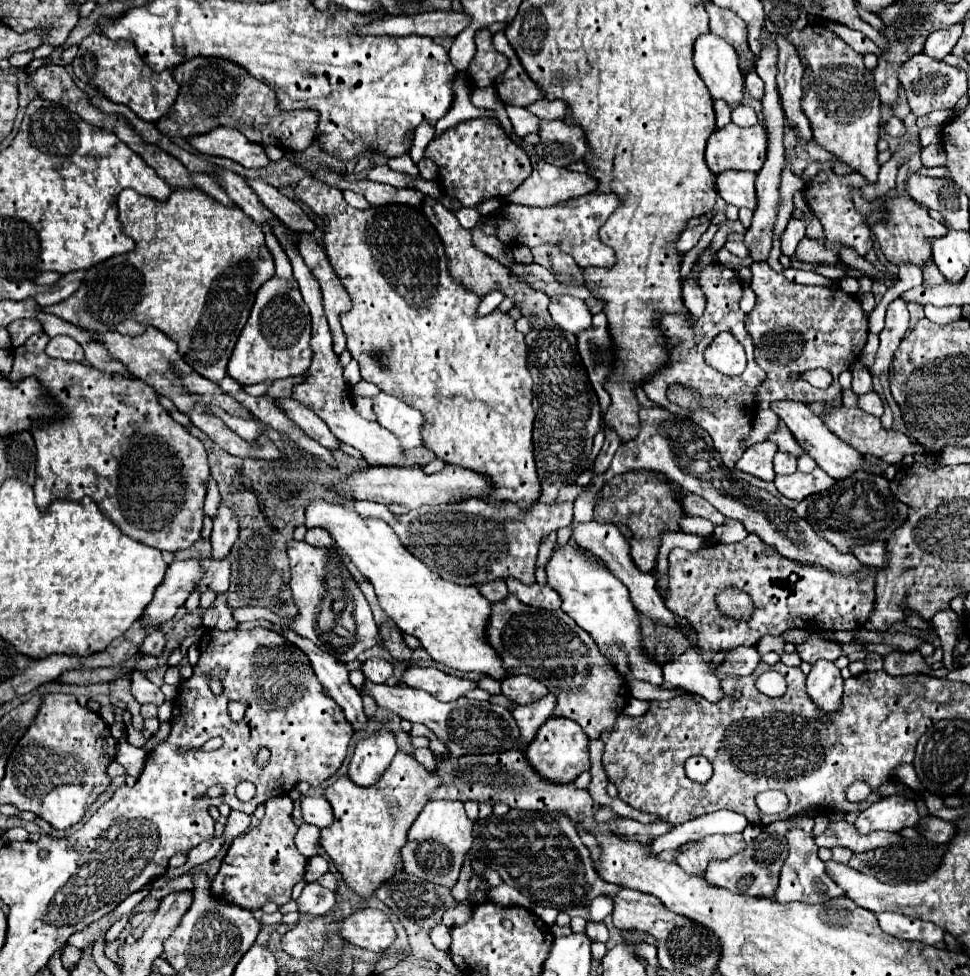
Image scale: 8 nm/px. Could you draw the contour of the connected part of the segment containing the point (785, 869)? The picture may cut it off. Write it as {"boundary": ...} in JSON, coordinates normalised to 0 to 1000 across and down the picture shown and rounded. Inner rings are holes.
{"boundary":[[[818,846],[811,852],[811,865],[813,865],[813,877],[809,885],[805,887],[805,898],[803,898],[803,908],[799,912],[799,922],[801,924],[832,924],[832,926],[848,926],[857,920],[869,918],[869,912],[857,902],[857,898],[851,891],[851,885],[842,877],[842,865],[838,857],[830,855],[824,846]]]}

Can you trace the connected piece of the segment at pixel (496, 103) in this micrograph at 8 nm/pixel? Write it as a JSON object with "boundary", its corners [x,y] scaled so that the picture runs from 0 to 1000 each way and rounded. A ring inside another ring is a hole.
{"boundary":[[[508,88],[490,91],[491,93],[485,95],[486,105],[490,110],[506,112],[510,114],[512,121],[524,139],[529,144],[533,144],[535,140],[531,137],[528,127],[524,121],[521,109],[515,102],[510,90]]]}

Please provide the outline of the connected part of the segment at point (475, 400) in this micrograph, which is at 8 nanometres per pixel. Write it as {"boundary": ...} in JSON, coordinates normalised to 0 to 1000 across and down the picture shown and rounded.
{"boundary":[[[312,182],[306,191],[304,191],[304,203],[308,207],[312,207],[314,211],[319,211],[335,230],[335,258],[337,264],[347,281],[347,285],[352,287],[354,295],[358,297],[358,301],[362,303],[364,309],[364,318],[358,322],[352,322],[352,334],[354,340],[358,344],[358,359],[362,361],[362,365],[370,371],[372,375],[372,385],[378,391],[385,391],[391,395],[391,400],[405,404],[413,410],[418,410],[422,416],[430,418],[436,422],[438,426],[438,434],[434,439],[434,453],[438,459],[442,459],[451,469],[455,469],[459,475],[467,475],[467,477],[475,477],[475,480],[484,480],[492,486],[500,486],[500,490],[506,492],[506,506],[502,510],[498,510],[504,516],[512,516],[516,518],[519,514],[529,514],[533,516],[537,523],[547,523],[547,518],[556,512],[558,508],[558,494],[552,482],[552,469],[549,469],[549,453],[547,453],[547,443],[549,443],[549,430],[552,430],[552,422],[549,422],[549,389],[547,383],[543,379],[543,352],[539,348],[539,342],[531,338],[531,328],[525,322],[516,322],[514,318],[510,318],[504,324],[492,326],[490,318],[496,309],[496,303],[488,301],[486,297],[479,297],[479,293],[467,289],[467,285],[463,285],[463,277],[461,277],[461,264],[459,264],[459,256],[455,252],[455,244],[451,244],[451,238],[446,236],[446,232],[442,230],[442,225],[438,223],[438,219],[434,215],[422,215],[422,211],[391,211],[391,213],[380,213],[380,215],[368,215],[364,211],[360,211],[354,203],[354,197],[349,193],[343,193],[339,189],[335,189],[333,184],[327,182]]]}

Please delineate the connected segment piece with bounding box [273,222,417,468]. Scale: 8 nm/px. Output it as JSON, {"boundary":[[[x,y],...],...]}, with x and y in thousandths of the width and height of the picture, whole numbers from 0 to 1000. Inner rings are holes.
{"boundary":[[[286,227],[284,234],[281,234],[281,238],[284,238],[286,246],[290,248],[292,256],[298,262],[298,268],[300,268],[302,281],[304,281],[304,287],[308,289],[308,295],[310,295],[310,301],[312,301],[314,311],[319,314],[319,320],[321,320],[321,336],[323,336],[323,340],[321,340],[323,371],[321,371],[321,375],[316,379],[314,391],[302,395],[300,408],[306,410],[306,412],[310,412],[312,416],[321,418],[339,436],[339,441],[352,453],[362,455],[364,459],[368,459],[382,477],[411,477],[411,480],[426,480],[426,477],[430,477],[430,473],[426,469],[420,469],[418,467],[418,463],[413,461],[407,445],[403,445],[399,439],[391,436],[391,432],[380,432],[380,430],[372,428],[364,420],[364,416],[362,416],[362,402],[360,402],[360,395],[354,389],[354,375],[349,373],[349,365],[343,361],[343,355],[341,355],[341,340],[339,340],[339,334],[337,334],[337,328],[335,328],[335,322],[333,322],[329,291],[323,285],[323,281],[319,279],[319,275],[314,273],[314,268],[310,268],[310,262],[308,260],[302,260],[302,250],[300,248],[294,248],[294,240],[296,240],[294,232],[290,232],[290,227]]]}

